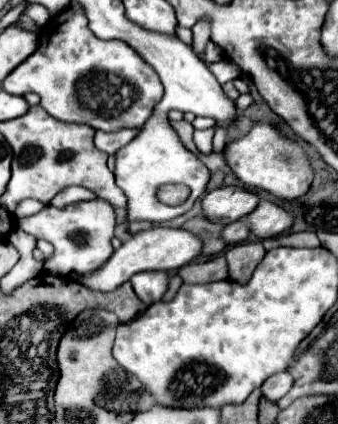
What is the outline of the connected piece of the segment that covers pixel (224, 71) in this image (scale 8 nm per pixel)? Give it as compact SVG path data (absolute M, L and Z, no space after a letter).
M222 59L218 63L212 63L212 65L208 65L208 69L214 73L218 83L222 83L222 85L226 81L232 81L232 79L240 77L240 67L234 61L230 61L230 59Z

